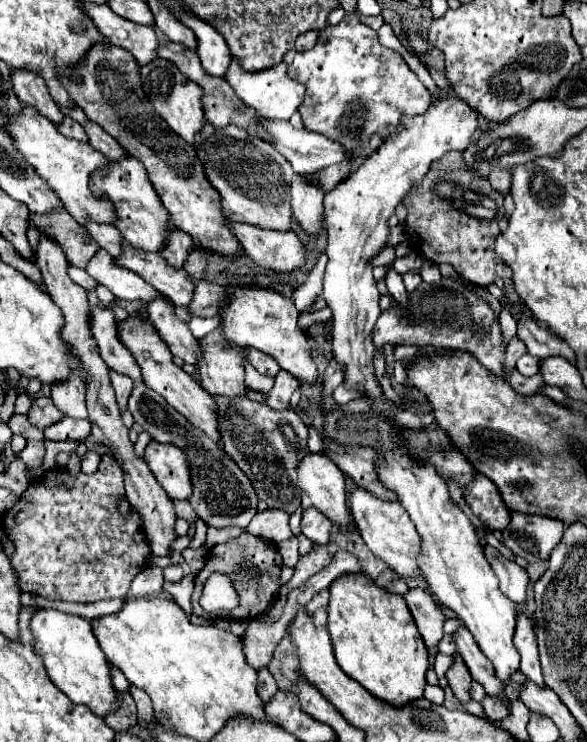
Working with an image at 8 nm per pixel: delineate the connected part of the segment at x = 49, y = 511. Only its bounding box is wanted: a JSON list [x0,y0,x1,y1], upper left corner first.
[4,457,150,603]

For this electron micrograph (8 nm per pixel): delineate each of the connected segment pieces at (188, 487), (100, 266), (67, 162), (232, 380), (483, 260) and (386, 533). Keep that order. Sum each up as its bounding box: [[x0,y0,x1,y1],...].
[[144,441,194,499],[86,249,162,301],[6,105,118,225],[198,329,246,397],[404,151,512,285],[348,485,420,577]]

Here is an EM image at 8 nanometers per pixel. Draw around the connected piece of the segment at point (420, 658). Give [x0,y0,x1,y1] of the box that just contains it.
[328,575,428,707]

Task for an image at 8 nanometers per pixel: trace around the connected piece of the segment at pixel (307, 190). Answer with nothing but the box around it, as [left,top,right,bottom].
[290,175,324,235]

